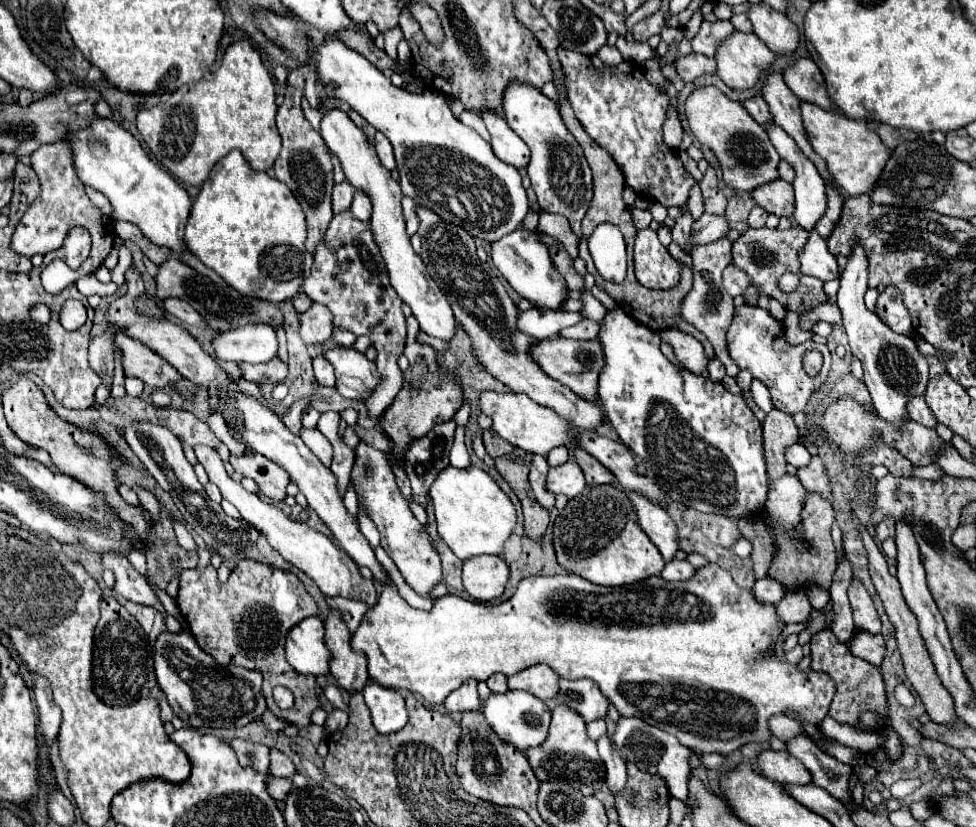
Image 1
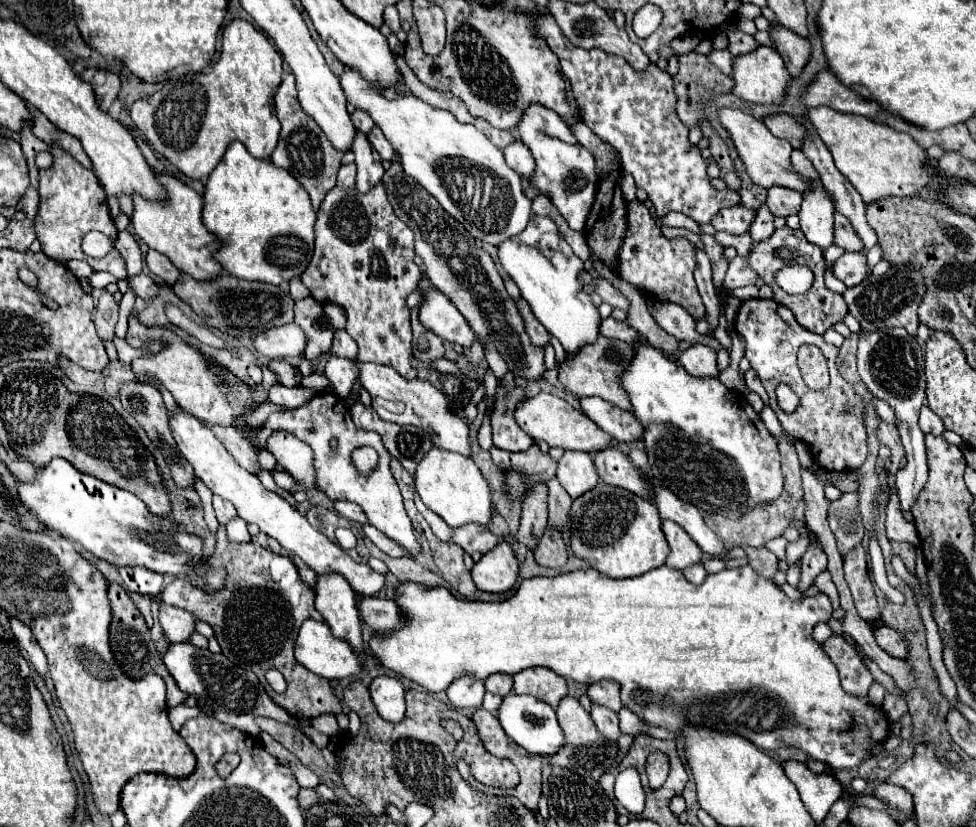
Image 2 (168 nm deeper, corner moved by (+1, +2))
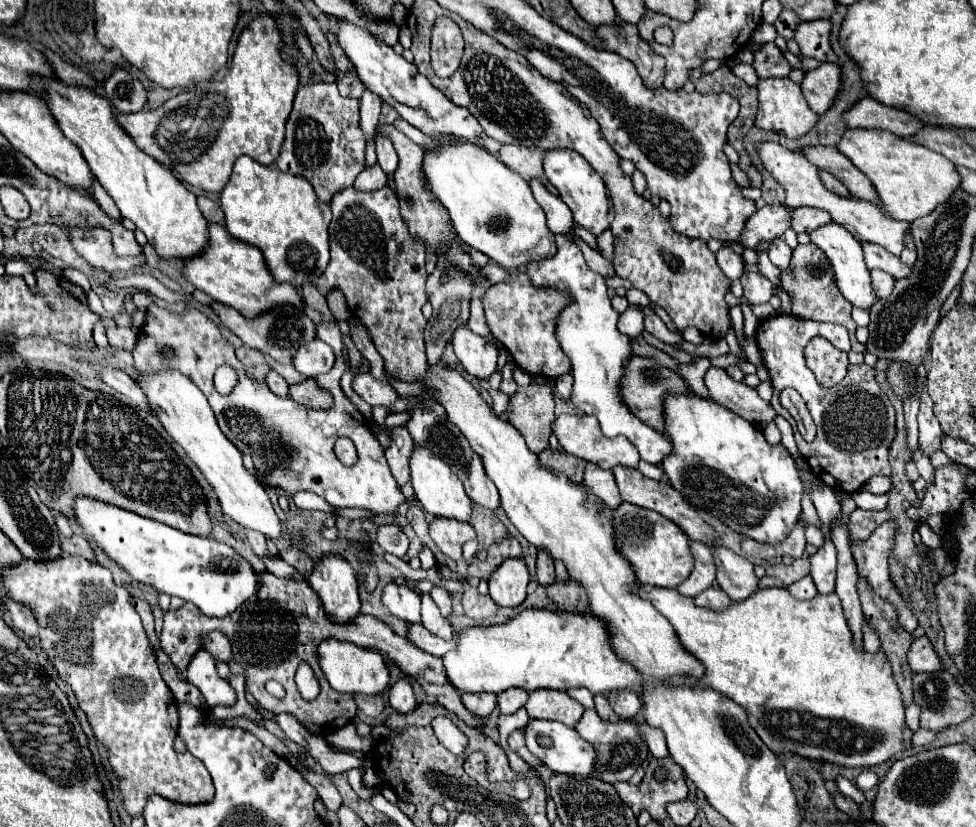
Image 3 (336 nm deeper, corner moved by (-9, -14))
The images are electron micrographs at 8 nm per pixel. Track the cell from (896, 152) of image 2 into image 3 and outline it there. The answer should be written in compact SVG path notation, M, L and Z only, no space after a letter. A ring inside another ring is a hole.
M848 130L842 134L836 148L864 172L882 200L884 214L894 220L914 222L916 218L930 214L936 204L948 200L960 186L960 176L944 156L886 130Z

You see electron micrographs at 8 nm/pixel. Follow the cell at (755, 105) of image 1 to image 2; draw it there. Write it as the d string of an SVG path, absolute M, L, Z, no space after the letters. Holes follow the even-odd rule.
M774 114L764 118L764 124L776 138L788 140L796 150L802 148L802 140L806 138L806 128L796 118L786 114Z

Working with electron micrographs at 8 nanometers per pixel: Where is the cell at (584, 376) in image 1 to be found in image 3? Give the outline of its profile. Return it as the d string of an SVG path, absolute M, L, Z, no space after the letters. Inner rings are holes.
M632 356L626 366L624 374L620 378L620 396L624 400L624 406L644 424L650 424L654 430L664 432L664 422L662 422L662 394L664 392L688 392L688 384L674 372L658 366L650 358L640 358Z

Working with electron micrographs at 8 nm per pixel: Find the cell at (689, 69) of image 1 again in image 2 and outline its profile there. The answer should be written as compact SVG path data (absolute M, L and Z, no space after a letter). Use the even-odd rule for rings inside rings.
M712 50L712 52L708 54L708 60L710 60L714 66L718 66L724 74L732 72L732 60L734 60L734 56L730 56L730 52L726 52L726 50Z

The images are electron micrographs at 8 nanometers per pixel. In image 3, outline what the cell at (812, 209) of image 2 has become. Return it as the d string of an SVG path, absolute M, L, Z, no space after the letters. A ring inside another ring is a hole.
M824 224L816 230L810 232L810 238L812 238L812 244L816 244L824 254L826 258L830 260L832 268L834 268L834 274L836 274L836 284L840 288L840 292L844 294L844 298L852 304L852 306L858 306L858 308L864 308L864 310L870 310L870 306L878 300L872 292L872 286L870 286L870 280L868 280L868 268L864 264L864 258L862 258L862 246L858 244L856 238L852 238L852 234L846 232L844 226L840 224Z

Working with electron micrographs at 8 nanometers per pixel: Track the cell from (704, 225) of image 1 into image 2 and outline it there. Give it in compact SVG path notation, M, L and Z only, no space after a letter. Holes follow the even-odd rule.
M736 204L732 208L724 208L722 212L718 212L718 216L712 218L712 226L716 230L724 230L728 234L738 234L740 236L740 234L748 232L754 216L756 216L754 208Z

